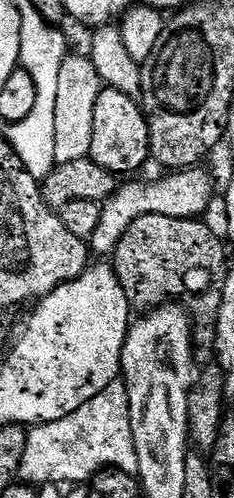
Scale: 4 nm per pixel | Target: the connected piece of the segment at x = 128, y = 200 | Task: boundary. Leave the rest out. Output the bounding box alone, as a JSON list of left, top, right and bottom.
[89,168,217,255]

